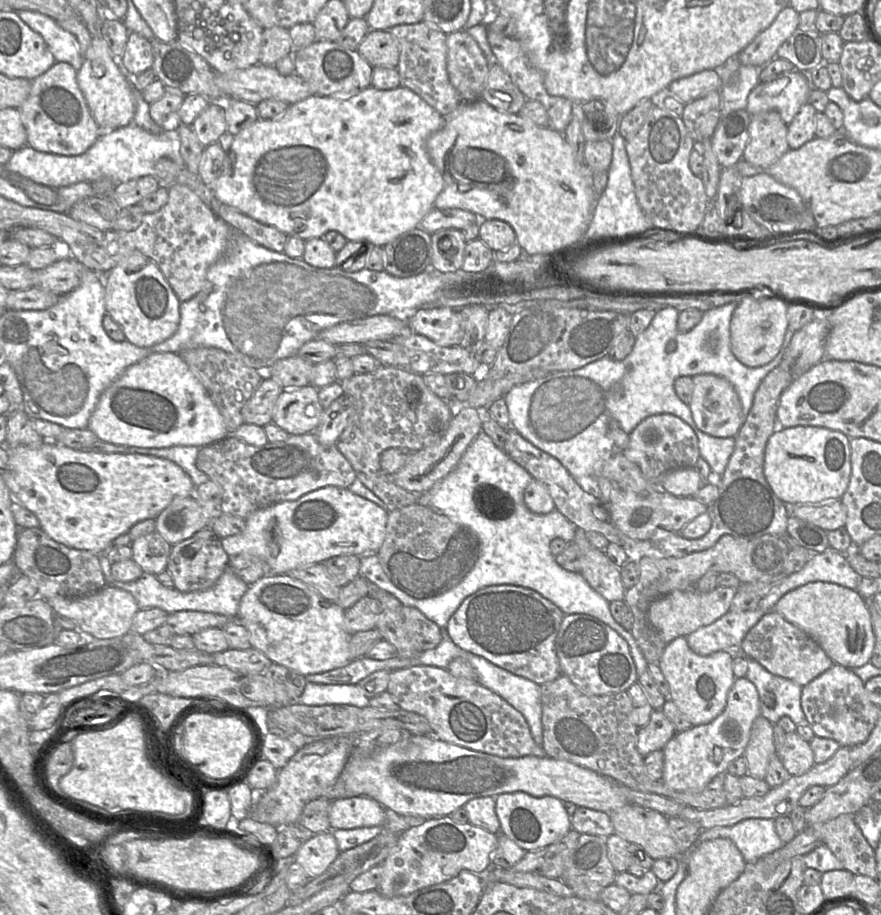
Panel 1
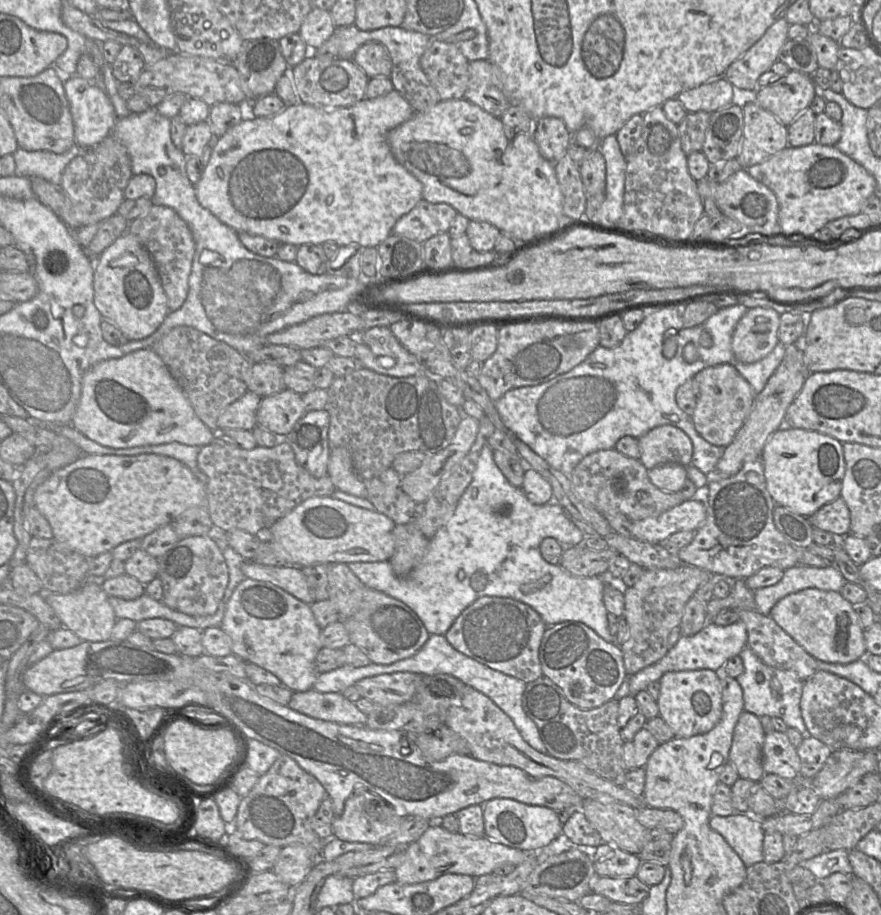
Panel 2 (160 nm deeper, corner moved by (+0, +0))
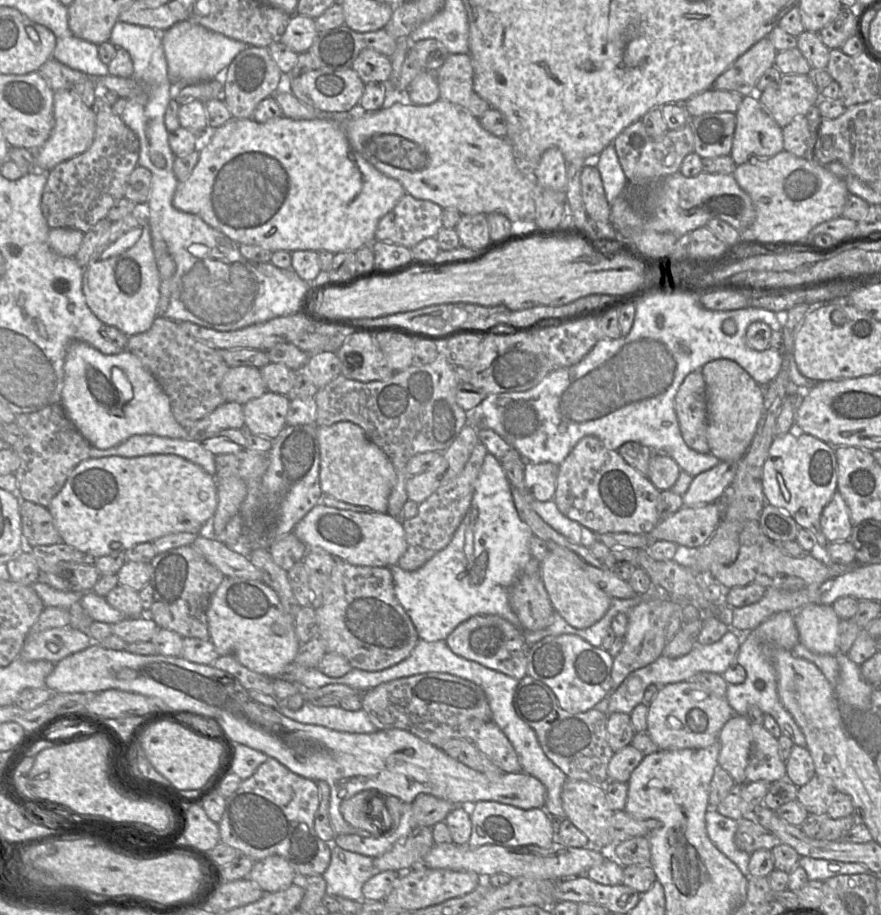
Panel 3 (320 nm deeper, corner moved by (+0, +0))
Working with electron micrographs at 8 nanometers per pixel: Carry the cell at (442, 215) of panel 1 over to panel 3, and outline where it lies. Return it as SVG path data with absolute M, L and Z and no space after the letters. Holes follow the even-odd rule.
M405 193L396 206L383 216L377 226L375 239L408 248L416 246L425 238L435 237L443 226L443 208L430 201L414 198Z

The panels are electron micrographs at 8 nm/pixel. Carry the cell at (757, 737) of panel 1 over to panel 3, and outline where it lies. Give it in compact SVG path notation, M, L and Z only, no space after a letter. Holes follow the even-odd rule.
M735 713L718 735L718 765L731 775L735 784L747 784L745 769L749 760L751 741L750 721L746 716Z

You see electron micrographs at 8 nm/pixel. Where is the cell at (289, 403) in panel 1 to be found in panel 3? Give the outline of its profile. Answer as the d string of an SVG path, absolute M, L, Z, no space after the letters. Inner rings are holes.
M270 391L248 401L243 405L244 428L270 440L275 439L286 426L290 401L288 396Z

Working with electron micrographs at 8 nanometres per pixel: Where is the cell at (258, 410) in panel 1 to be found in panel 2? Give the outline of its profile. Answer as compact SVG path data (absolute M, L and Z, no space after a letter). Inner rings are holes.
M247 391L221 412L217 419L218 428L251 431L257 426L256 414L261 399L254 392Z

